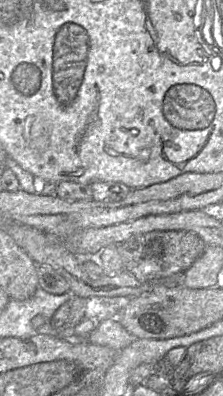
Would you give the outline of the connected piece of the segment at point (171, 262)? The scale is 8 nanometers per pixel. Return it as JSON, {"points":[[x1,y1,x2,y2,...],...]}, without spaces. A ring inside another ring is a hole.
{"points":[[183,230,151,231,118,244,123,270,141,282,185,272,203,253,205,243,195,233]]}

